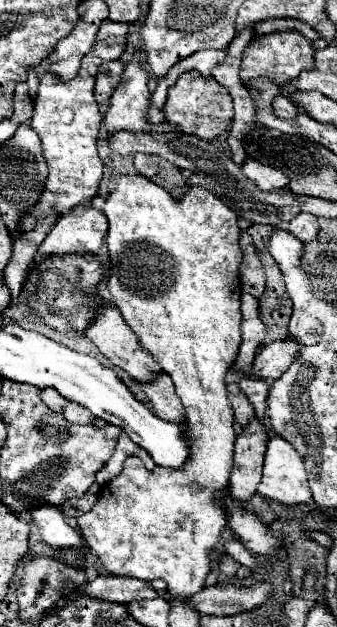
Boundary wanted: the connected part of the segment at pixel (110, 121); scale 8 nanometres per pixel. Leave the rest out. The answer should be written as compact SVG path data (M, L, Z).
M133 59L125 71L119 87L111 97L111 105L103 119L107 133L117 131L149 131L173 132L180 131L179 127L161 123L154 125L147 121L151 105L151 91L149 91L149 75L145 73L139 59Z

